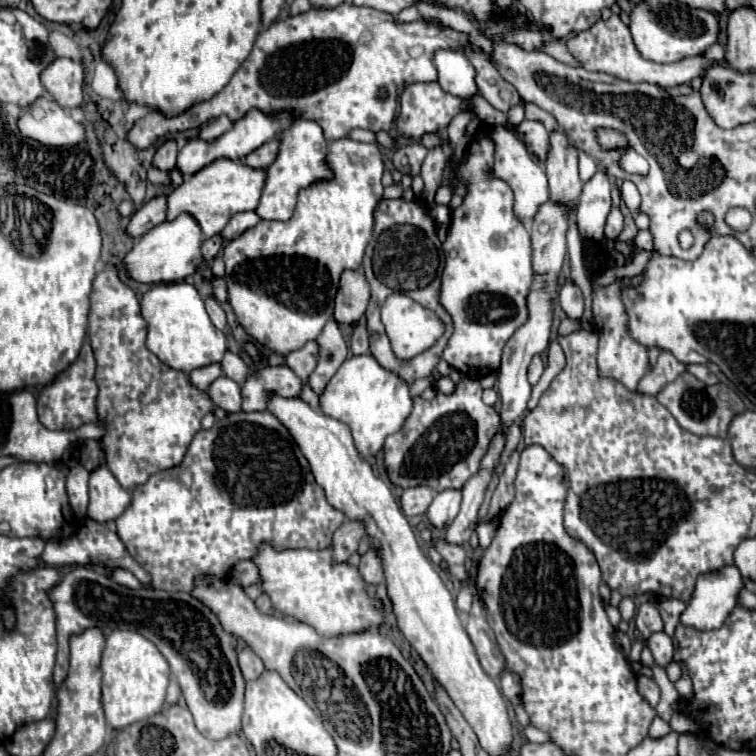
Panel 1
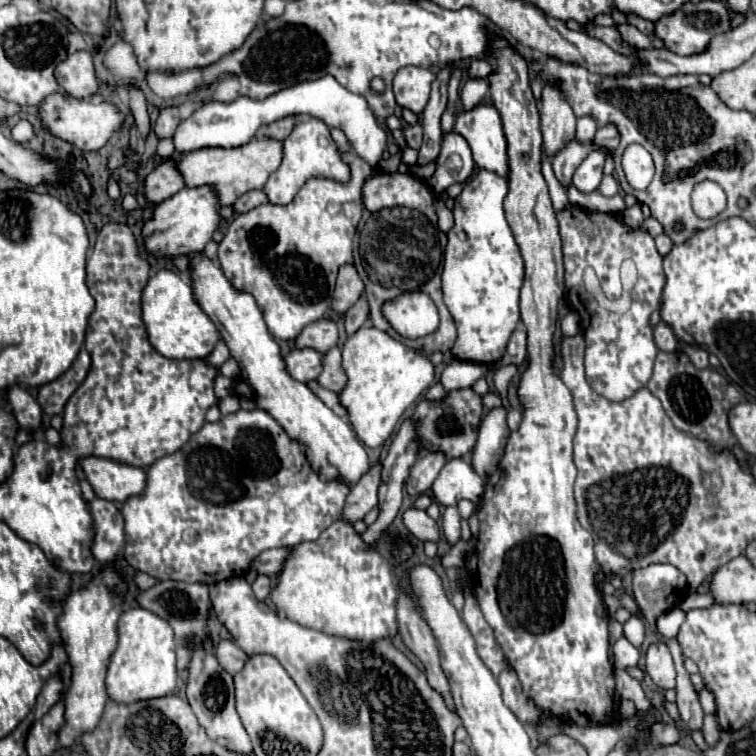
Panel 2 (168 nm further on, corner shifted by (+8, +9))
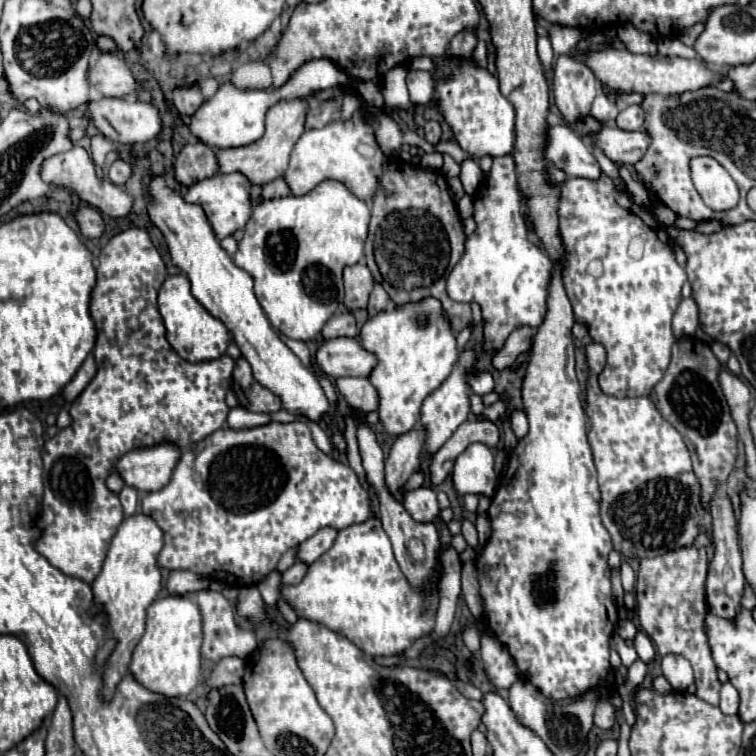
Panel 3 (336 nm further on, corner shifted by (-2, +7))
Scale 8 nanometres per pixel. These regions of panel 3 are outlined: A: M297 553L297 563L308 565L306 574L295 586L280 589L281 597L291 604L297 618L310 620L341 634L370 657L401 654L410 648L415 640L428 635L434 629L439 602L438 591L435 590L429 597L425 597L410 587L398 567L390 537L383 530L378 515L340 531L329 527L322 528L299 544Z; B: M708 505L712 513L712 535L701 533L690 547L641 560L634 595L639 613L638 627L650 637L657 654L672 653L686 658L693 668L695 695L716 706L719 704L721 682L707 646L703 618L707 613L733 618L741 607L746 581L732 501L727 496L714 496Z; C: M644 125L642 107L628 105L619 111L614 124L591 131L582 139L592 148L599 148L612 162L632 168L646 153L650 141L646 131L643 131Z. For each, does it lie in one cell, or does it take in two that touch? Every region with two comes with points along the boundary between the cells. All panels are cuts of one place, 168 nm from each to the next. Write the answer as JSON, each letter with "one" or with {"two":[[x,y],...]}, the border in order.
{"A":{"two":[[338,531],[327,550],[308,565]]},"B":{"two":[[710,536],[711,547],[704,587],[706,609],[709,612]]},"C":{"two":[[613,124],[626,131],[642,130]]}}

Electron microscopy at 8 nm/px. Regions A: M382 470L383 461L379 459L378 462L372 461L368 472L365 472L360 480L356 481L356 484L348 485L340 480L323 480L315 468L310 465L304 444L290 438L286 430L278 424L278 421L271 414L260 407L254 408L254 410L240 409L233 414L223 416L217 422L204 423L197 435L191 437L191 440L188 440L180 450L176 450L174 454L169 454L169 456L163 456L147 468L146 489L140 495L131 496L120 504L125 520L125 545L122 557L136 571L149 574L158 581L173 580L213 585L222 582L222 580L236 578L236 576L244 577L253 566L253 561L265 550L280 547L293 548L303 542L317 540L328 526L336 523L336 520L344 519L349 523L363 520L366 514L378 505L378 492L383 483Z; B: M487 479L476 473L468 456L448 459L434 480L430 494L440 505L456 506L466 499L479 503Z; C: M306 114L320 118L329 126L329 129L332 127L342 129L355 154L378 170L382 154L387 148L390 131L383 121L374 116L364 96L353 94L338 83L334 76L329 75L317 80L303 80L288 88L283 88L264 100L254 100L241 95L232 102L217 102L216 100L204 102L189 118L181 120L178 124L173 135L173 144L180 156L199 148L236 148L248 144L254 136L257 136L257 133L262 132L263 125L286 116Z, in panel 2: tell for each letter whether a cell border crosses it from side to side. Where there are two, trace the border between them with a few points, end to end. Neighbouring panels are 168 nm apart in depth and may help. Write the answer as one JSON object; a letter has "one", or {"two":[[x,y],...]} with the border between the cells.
{"A":{"two":[[351,485],[345,497],[342,510],[343,518]]},"B":"one","C":"one"}

